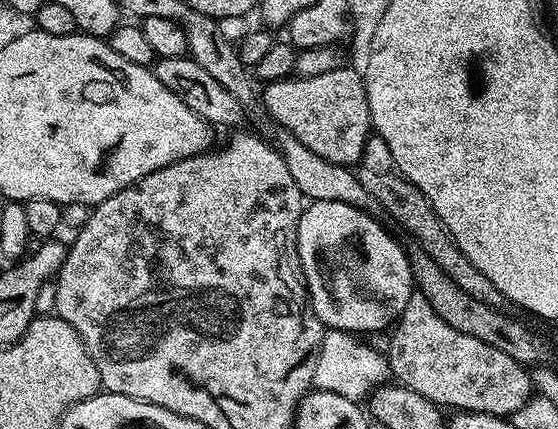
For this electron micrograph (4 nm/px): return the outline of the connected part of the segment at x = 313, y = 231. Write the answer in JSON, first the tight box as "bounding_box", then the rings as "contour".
{"bounding_box":[297,200,415,334],"contour":[[[315,200],[302,211],[301,221],[297,227],[297,258],[301,266],[303,284],[307,289],[307,299],[311,302],[315,314],[321,319],[322,325],[324,325],[326,329],[334,328],[340,332],[352,332],[354,334],[365,334],[361,332],[381,332],[385,327],[386,331],[390,326],[396,324],[397,319],[403,314],[403,306],[407,306],[407,302],[415,294],[415,285],[413,275],[409,269],[409,256],[406,245],[401,245],[400,242],[380,224],[381,222],[378,217],[367,214],[347,202],[319,202]]]}

